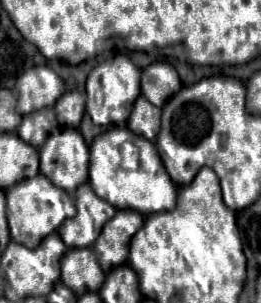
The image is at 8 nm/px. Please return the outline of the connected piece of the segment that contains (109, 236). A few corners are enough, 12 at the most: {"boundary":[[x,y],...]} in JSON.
{"boundary":[[117,211],[93,251],[105,273],[127,263],[143,215]]}

